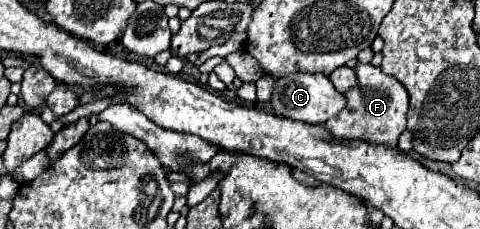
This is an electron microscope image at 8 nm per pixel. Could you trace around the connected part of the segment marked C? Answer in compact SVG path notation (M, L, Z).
M300 72L300 74L288 74L276 80L276 88L270 104L274 112L284 118L300 120L306 124L326 124L330 118L340 114L340 110L346 106L346 96L332 86L328 76Z

